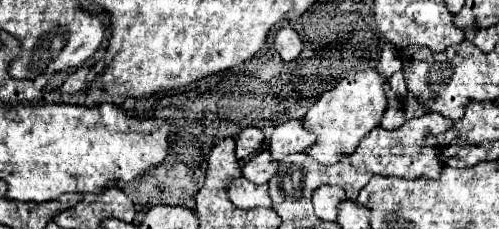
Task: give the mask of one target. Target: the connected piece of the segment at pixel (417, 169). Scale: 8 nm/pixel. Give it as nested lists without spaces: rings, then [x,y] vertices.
[[[427,113],[423,117],[405,121],[399,129],[393,129],[393,131],[377,127],[365,137],[365,141],[361,141],[359,149],[353,153],[351,159],[359,165],[365,165],[369,169],[369,173],[373,173],[373,175],[401,177],[401,179],[417,179],[417,177],[435,179],[443,167],[443,163],[439,159],[441,147],[423,147],[423,141],[425,141],[425,135],[443,133],[443,131],[451,129],[451,125],[453,125],[453,121],[445,119],[441,113]]]

